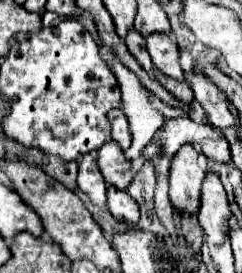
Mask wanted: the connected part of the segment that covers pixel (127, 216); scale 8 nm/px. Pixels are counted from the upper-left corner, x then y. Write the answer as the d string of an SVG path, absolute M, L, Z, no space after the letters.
M112 186L108 188L108 210L118 222L126 222L130 228L138 224L138 218L140 218L138 204L126 192L116 190Z

